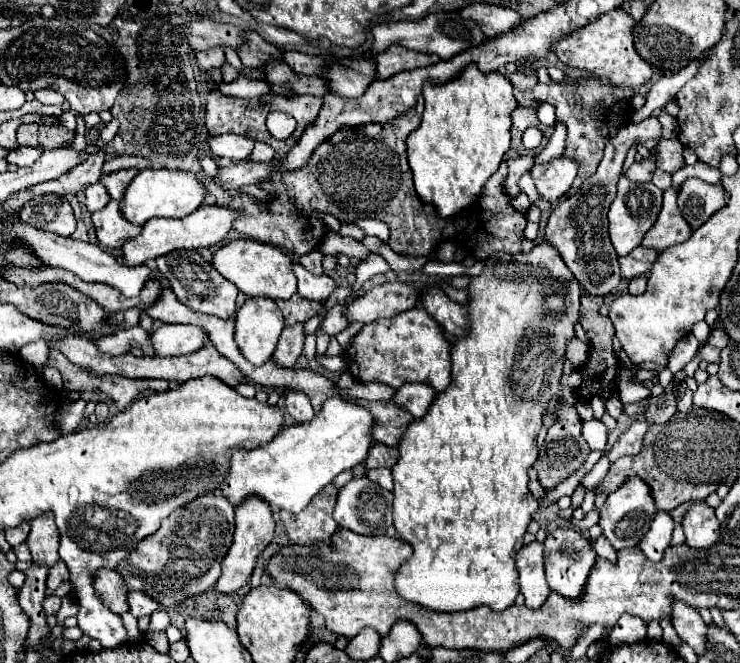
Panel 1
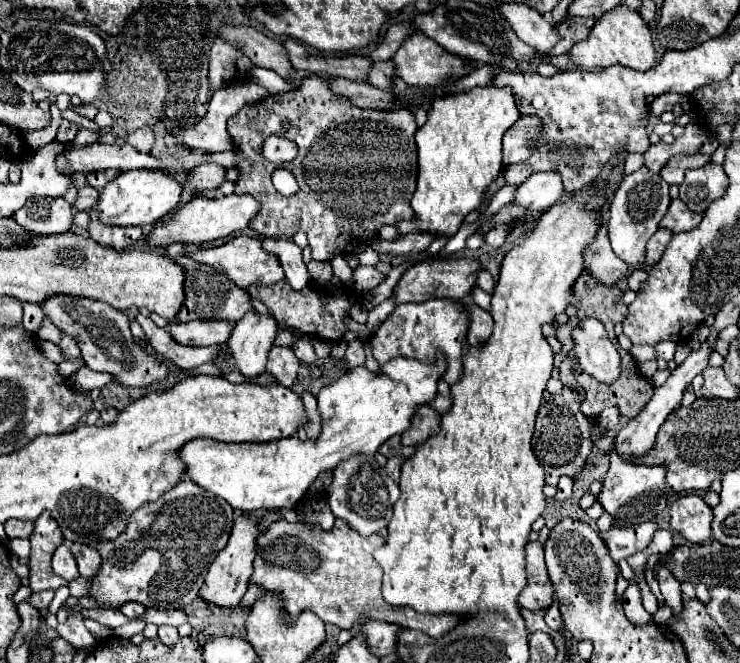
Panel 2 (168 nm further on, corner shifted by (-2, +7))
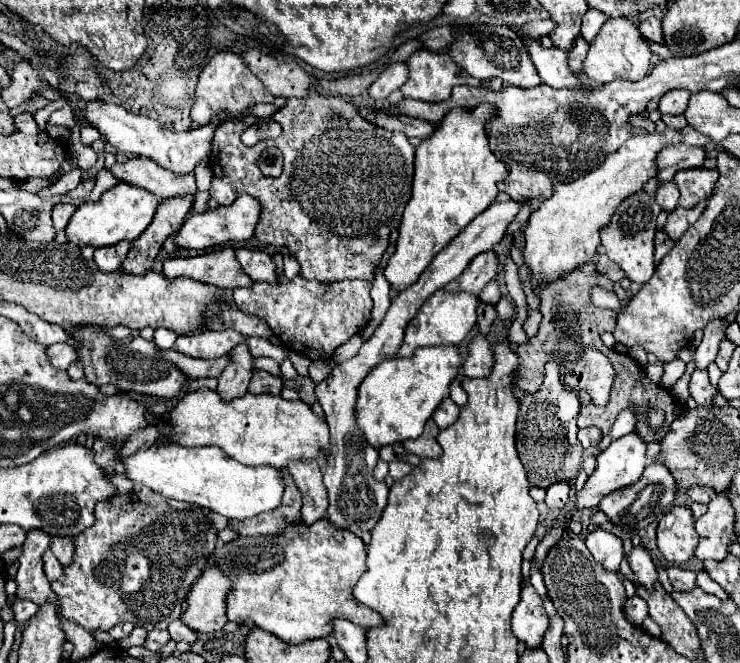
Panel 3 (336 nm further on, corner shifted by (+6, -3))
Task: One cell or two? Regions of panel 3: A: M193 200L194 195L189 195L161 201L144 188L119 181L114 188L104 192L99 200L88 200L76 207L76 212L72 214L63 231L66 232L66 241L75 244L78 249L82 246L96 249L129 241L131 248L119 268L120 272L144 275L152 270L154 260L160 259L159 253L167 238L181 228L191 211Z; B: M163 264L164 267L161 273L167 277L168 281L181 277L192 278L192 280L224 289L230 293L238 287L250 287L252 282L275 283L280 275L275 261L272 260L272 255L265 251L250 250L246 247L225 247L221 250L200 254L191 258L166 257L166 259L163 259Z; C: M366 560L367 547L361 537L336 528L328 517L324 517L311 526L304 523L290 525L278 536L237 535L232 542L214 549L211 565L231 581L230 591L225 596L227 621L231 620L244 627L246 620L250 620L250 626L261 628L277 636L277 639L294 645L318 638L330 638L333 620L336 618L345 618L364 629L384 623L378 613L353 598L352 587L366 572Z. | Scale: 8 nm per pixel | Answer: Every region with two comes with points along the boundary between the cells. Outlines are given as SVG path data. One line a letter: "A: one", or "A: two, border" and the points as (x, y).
A: two, border (161, 201), (143, 232), (130, 242)
B: two, border (233, 248), (235, 259), (241, 269), (253, 281)
C: one

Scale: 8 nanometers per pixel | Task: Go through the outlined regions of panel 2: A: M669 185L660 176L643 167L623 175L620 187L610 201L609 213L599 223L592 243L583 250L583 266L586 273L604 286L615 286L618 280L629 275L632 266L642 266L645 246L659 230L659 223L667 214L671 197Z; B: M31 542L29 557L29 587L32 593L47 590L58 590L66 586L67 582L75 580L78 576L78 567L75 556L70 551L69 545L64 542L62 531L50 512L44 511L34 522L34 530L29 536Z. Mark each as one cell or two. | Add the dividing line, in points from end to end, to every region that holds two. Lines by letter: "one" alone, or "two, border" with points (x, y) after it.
A: two, border (604, 221), (611, 249), (630, 267)
B: two, border (64, 542), (53, 552), (50, 565), (52, 570), (66, 582)

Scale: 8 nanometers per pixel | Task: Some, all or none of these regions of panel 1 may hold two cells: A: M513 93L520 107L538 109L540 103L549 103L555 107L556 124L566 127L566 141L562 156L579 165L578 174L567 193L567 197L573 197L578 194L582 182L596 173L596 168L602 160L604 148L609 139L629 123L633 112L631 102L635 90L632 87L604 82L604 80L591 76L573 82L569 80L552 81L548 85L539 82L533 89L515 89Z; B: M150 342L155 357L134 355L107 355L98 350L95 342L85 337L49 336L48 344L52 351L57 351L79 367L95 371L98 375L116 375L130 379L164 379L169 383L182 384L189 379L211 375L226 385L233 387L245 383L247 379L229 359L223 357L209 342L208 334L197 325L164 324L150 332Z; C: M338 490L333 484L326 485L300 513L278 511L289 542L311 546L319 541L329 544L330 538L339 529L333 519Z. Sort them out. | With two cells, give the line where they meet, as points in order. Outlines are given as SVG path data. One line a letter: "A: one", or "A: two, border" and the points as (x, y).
A: one
B: two, border (208, 343), (194, 352), (155, 356)
C: one

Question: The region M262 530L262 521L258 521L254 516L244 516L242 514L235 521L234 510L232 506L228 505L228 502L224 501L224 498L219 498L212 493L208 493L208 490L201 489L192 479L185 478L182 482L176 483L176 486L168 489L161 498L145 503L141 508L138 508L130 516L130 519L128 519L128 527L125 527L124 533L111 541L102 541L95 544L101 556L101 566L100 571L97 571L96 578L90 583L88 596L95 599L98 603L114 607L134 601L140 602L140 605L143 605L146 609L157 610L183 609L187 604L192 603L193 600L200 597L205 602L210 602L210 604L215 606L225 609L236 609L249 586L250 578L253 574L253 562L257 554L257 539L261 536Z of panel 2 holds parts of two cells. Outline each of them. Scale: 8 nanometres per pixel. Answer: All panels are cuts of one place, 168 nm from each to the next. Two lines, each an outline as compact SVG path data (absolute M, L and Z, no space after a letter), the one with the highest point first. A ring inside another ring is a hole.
M185 478L168 489L161 498L138 508L128 519L124 533L111 541L95 544L101 556L101 566L90 583L88 596L98 603L114 607L134 601L140 602L146 609L183 609L199 597L205 573L228 543L234 522L234 510L224 498L208 493L192 479Z
M238 516L233 523L230 539L213 560L205 573L204 584L200 588L199 597L218 607L236 609L249 586L253 574L253 562L256 557L257 539L262 533L262 521L254 516Z

